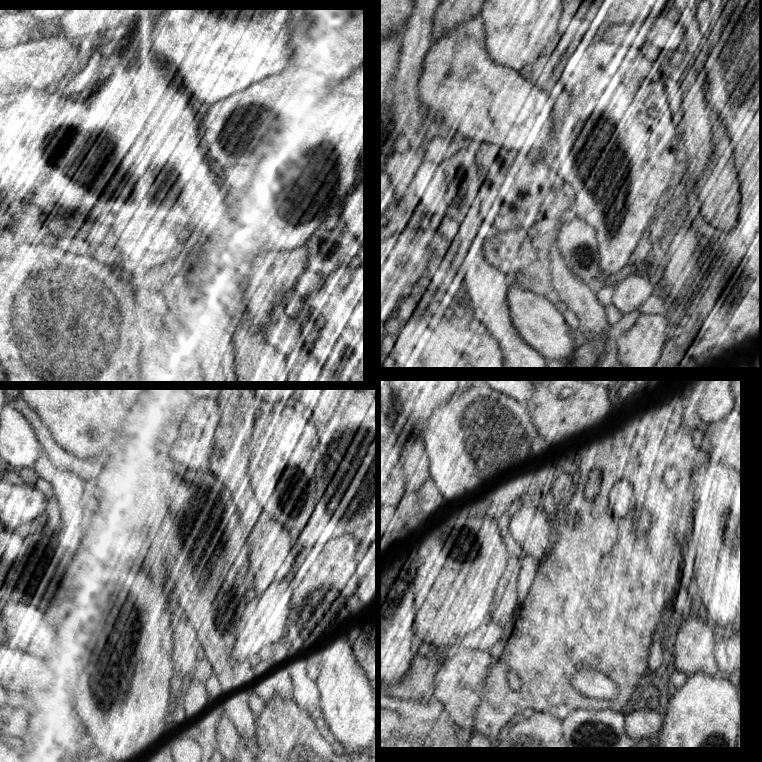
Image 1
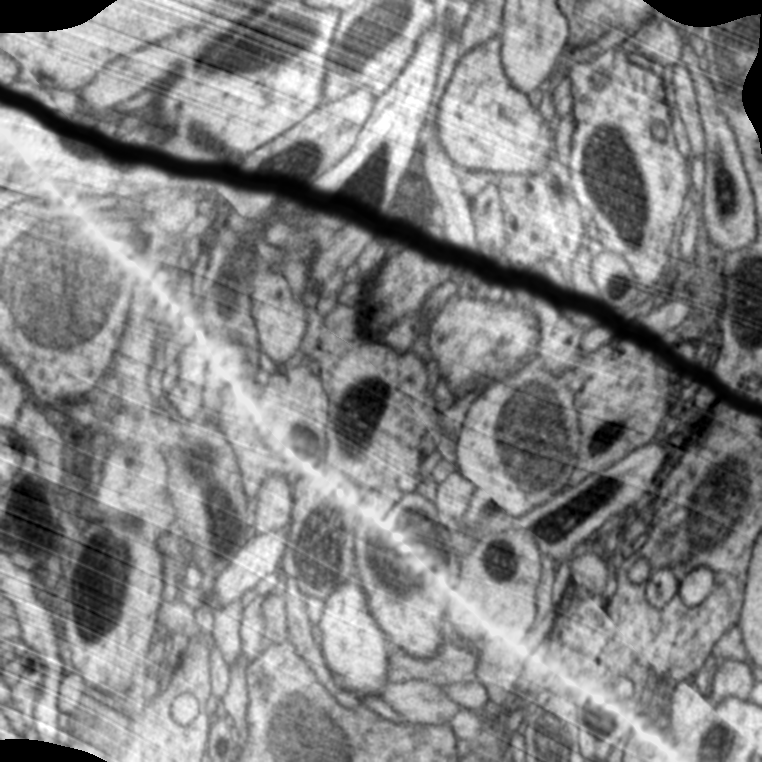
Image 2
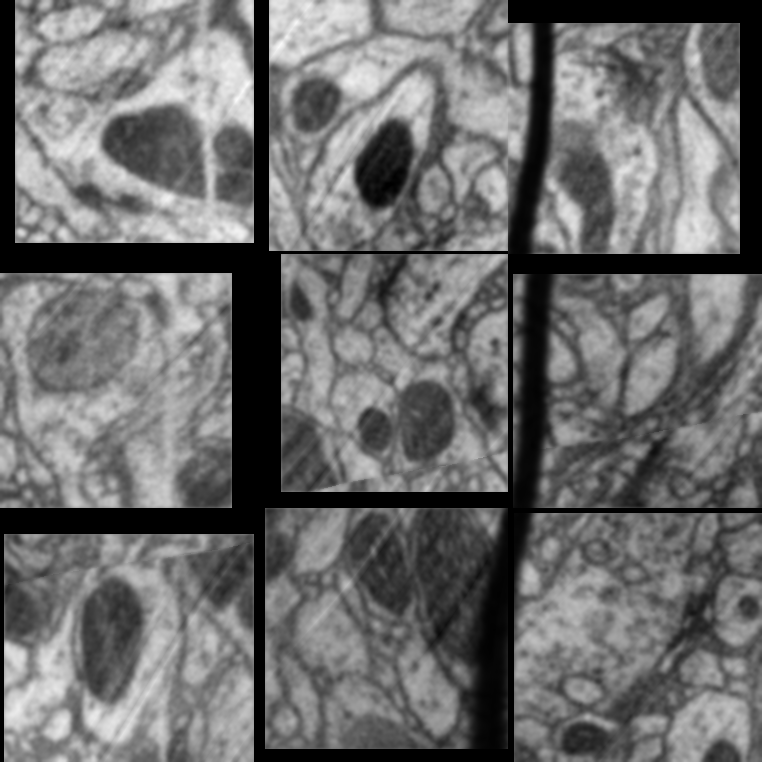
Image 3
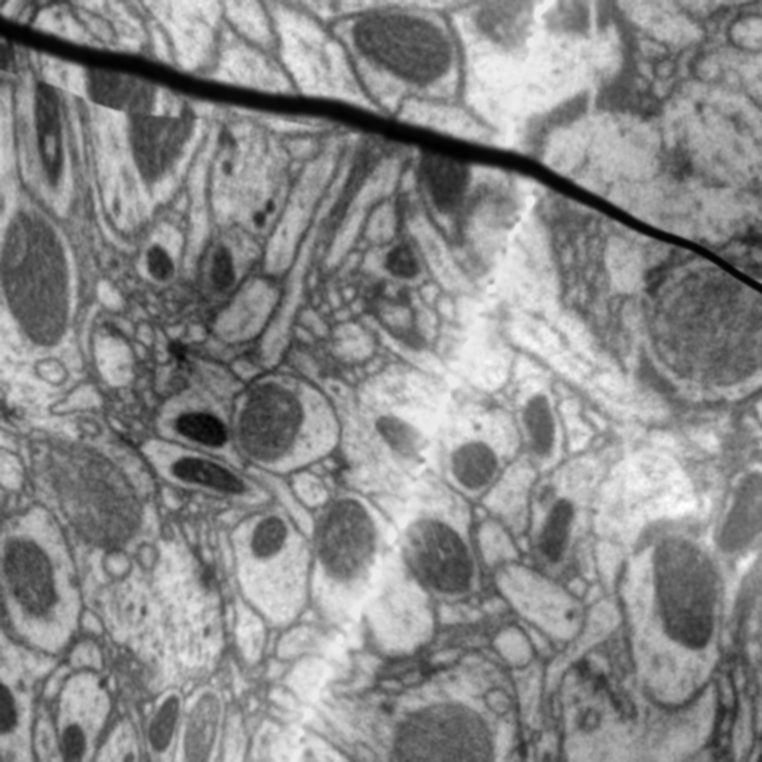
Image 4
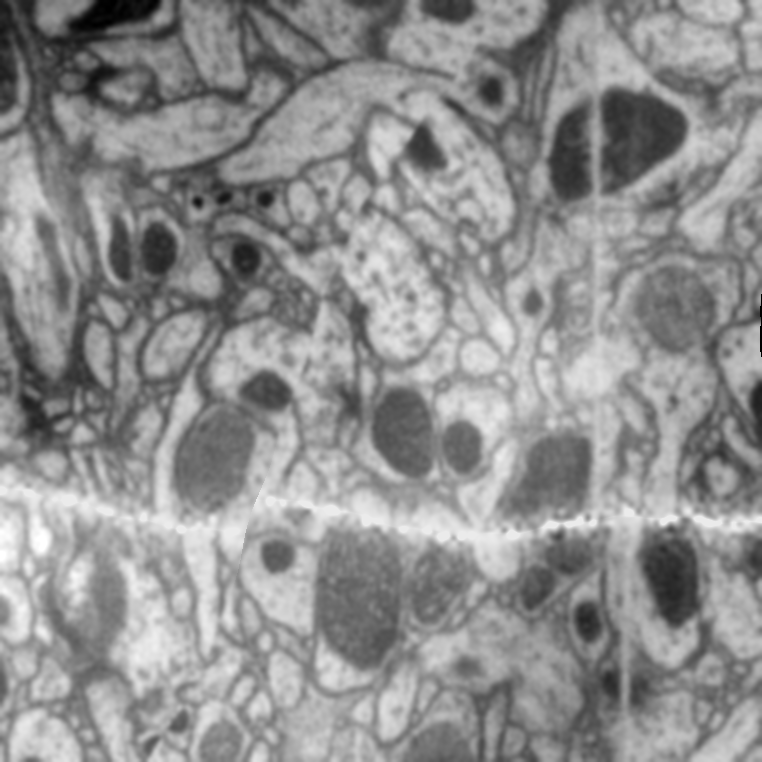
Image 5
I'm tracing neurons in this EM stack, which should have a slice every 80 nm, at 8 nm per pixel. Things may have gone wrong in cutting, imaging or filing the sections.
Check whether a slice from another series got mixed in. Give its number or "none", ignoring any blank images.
none

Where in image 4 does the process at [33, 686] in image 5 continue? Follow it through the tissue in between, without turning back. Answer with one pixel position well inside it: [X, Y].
[84, 653]

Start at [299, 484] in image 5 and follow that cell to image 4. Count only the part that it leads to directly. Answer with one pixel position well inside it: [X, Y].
[309, 487]

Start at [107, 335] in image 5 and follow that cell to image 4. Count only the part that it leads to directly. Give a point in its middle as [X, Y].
[115, 358]

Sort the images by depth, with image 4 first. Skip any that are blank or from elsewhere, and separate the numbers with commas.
4, 2, 1, 3, 5

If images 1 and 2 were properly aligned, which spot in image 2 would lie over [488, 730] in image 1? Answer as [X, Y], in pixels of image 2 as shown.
[517, 712]

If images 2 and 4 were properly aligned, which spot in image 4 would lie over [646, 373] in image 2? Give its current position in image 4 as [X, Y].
[171, 390]

